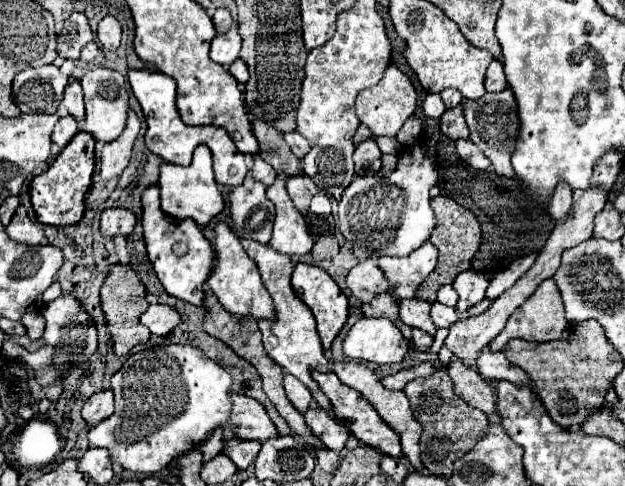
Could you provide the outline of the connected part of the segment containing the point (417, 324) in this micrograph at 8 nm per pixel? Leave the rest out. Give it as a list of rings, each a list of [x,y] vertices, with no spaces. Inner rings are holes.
[[[420,298],[402,300],[400,302],[400,320],[408,326],[428,332],[430,336],[436,334],[436,326],[430,320],[430,302],[426,302],[426,300],[420,300]]]

